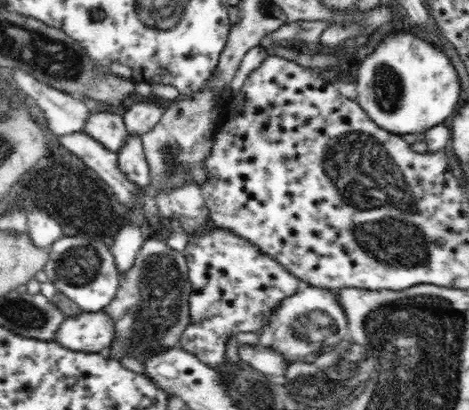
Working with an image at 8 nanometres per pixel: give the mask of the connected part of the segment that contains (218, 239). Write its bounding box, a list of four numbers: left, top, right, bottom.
[180,228,304,367]

